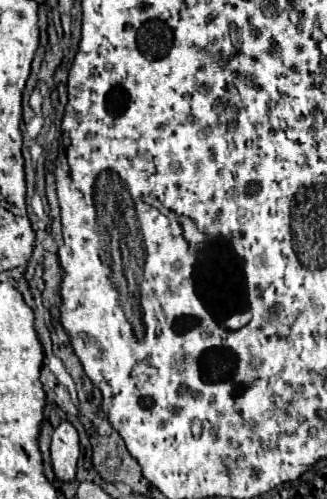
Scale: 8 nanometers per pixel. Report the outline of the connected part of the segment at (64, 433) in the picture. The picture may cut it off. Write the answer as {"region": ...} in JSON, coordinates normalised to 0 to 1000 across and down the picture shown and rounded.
{"region":[[[190,846],[159,874],[159,938],[183,966],[232,962],[232,930],[245,914],[239,866],[214,846]]]}

